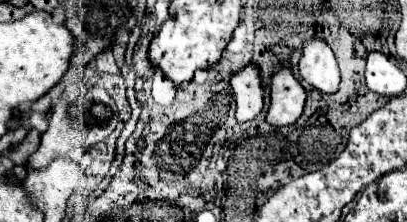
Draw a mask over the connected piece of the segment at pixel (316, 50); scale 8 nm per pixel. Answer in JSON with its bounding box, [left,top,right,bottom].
[298,35,340,93]

